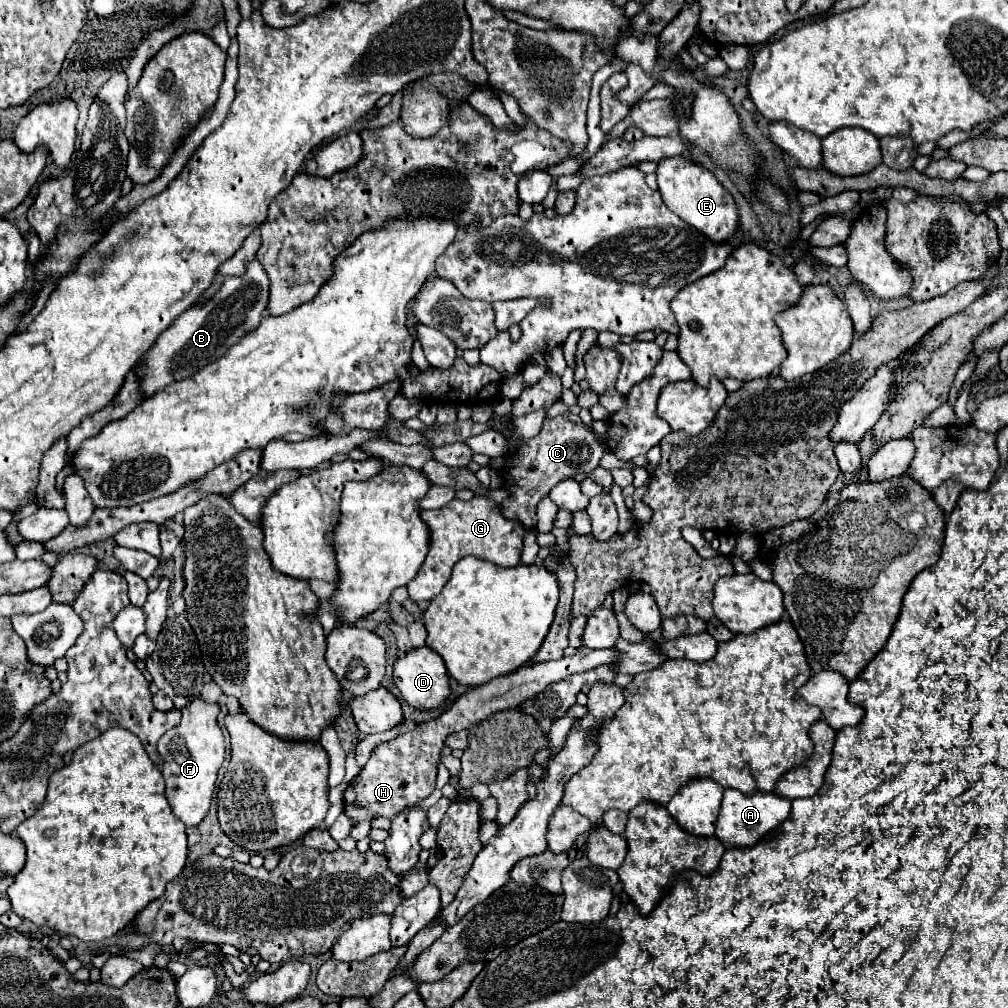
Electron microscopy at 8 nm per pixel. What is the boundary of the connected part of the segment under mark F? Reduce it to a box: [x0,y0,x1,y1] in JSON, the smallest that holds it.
[158,698,224,828]

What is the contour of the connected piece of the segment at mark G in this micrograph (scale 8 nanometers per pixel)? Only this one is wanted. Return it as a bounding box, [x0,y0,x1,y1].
[406,494,526,602]

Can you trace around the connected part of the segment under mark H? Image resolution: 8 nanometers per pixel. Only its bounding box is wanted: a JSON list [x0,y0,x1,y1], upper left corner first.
[344,646,618,824]

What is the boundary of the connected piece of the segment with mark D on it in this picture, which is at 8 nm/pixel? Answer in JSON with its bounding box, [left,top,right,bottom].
[394,646,450,710]

